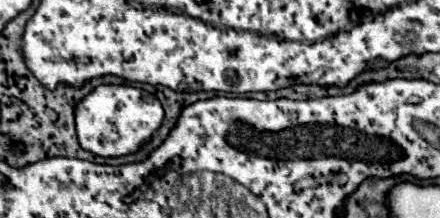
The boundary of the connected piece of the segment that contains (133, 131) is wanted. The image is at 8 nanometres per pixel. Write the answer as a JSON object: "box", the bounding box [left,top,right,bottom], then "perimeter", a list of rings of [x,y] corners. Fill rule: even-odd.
{"box":[74,84,164,158],"perimeter":[[[100,84],[76,104],[74,116],[80,146],[96,156],[116,158],[136,152],[144,142],[148,142],[150,136],[160,128],[164,110],[158,98],[140,88],[126,84]]]}

